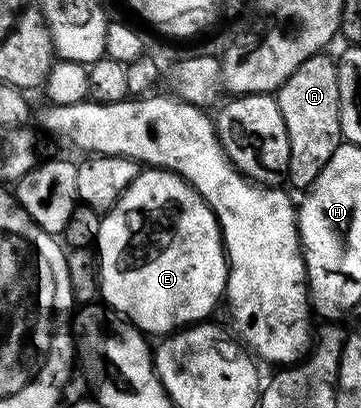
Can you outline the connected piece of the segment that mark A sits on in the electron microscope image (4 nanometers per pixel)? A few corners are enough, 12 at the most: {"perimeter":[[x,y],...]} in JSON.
{"perimeter":[[306,58],[275,93],[287,183],[311,188],[342,142],[338,70]]}

